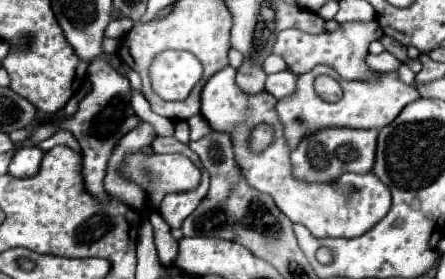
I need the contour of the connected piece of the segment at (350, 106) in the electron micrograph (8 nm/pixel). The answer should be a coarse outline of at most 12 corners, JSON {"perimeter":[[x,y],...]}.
{"perimeter":[[396,71],[336,81],[326,103],[298,75],[276,113],[290,149],[330,127],[382,129],[418,97]]}

